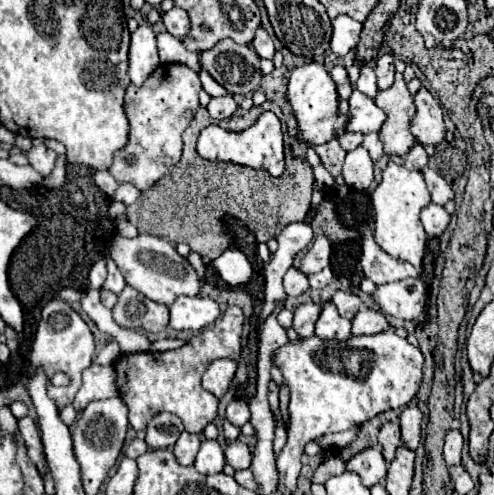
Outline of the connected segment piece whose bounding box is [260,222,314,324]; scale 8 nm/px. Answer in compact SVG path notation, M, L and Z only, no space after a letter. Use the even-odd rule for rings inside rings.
M296 222L296 224L288 224L282 234L278 236L278 250L274 252L272 262L268 264L264 276L266 276L266 302L262 308L262 316L260 316L260 324L266 320L266 316L274 310L276 300L286 300L286 292L282 288L282 276L288 272L288 268L292 268L294 256L306 248L312 242L314 234L308 222Z

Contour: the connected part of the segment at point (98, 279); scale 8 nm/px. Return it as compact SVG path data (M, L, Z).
M108 256L100 258L98 262L94 262L94 266L92 266L92 270L90 270L90 276L88 276L90 288L102 288L104 280L106 280L106 274L108 274L108 270L106 270L106 260L108 260Z

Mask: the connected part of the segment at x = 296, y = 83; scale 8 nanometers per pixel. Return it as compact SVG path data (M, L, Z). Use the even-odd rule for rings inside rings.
M308 62L300 68L294 68L288 82L288 102L294 110L298 124L298 140L308 146L326 144L332 138L338 138L346 132L348 114L340 112L340 98L336 90L336 82L328 74L328 70L318 62Z

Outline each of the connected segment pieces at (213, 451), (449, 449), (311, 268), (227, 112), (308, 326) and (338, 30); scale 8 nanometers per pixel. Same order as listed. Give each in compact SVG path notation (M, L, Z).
M204 440L204 442L202 442L194 466L196 466L196 470L198 470L200 474L206 474L206 476L208 476L208 474L218 474L218 472L222 472L224 452L222 452L218 440Z
M450 430L450 432L446 434L446 444L444 444L444 460L448 462L448 466L460 464L462 446L464 446L462 432L460 432L460 430Z
M320 234L314 240L308 254L302 258L302 264L300 264L298 270L304 272L306 276L314 274L314 272L320 272L322 268L326 268L330 264L330 256L332 256L332 240L324 234Z
M228 94L228 96L220 96L220 98L212 98L210 104L208 104L208 112L214 120L222 120L222 118L228 118L236 112L238 104L234 102L234 98Z
M318 302L302 304L302 306L296 308L296 312L294 312L294 326L292 328L298 332L300 338L314 336L316 316L320 316L320 304Z
M338 16L332 20L332 40L330 48L338 58L344 58L350 50L356 48L360 40L362 24L352 20L350 16Z

